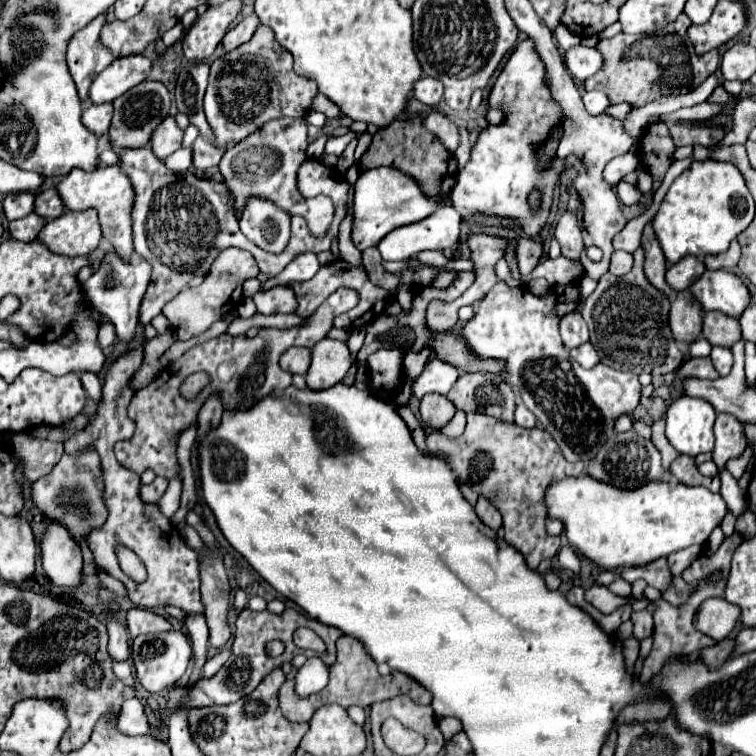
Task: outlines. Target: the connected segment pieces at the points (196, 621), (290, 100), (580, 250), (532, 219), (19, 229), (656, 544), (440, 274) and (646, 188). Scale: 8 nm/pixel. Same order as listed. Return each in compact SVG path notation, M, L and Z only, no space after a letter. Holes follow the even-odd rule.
M188 616L186 618L186 628L194 646L194 672L190 676L188 684L194 684L202 676L202 666L206 662L206 652L208 652L208 626L204 616Z
M260 24L254 36L232 54L210 64L210 80L204 96L204 114L212 126L216 144L236 144L272 118L304 118L310 112L310 102L318 92L316 82L294 74L292 54L276 42L268 26Z
M568 212L562 214L558 226L556 226L556 232L554 232L560 248L562 248L562 256L568 258L568 260L576 260L580 262L580 256L586 254L590 260L600 260L602 258L602 250L596 248L596 246L590 246L586 248L584 242L582 242L582 234L576 226L576 218Z
M530 38L522 40L504 64L488 96L488 108L500 108L504 118L500 124L488 124L480 130L478 140L470 150L468 164L458 172L456 186L452 190L452 206L464 220L474 214L506 218L516 222L528 238L536 238L548 220L554 186L566 170L566 160L552 156L548 166L538 170L540 150L548 144L552 132L562 124L564 114L560 114L560 106L552 100L544 62L540 62L536 46L532 46ZM532 188L544 192L544 204L536 214L530 212L526 200Z
M28 214L24 218L12 220L8 224L8 230L12 234L14 240L22 240L22 242L30 242L38 236L38 232L42 230L42 226L46 224L46 218L40 218L38 214Z
M568 476L558 482L550 482L546 494L548 518L560 520L568 544L590 562L598 564L604 570L624 570L632 566L646 566L648 562L668 556L676 550L688 548L692 544L704 544L710 532L720 524L728 512L726 502L720 494L712 494L704 486L684 486L682 482L648 482L636 490L616 490L616 486L604 486L592 476Z
M436 268L436 278L432 280L430 288L446 290L446 288L450 288L450 286L454 284L456 276L458 276L458 272L456 272L456 270L450 270L450 272L446 272L446 270L442 270L442 268Z
M647 170L639 172L636 186L640 188L642 194L649 193L653 187L653 178Z

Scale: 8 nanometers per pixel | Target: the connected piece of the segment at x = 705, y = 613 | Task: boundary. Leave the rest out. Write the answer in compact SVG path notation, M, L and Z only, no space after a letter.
M708 598L698 608L694 624L702 634L708 634L716 642L720 642L730 636L738 618L740 618L738 606L732 606L724 598Z

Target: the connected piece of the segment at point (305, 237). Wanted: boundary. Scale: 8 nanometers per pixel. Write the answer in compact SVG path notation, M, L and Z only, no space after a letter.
M146 144L136 150L118 150L120 162L118 166L122 172L130 178L134 192L136 192L136 202L132 210L132 230L134 230L134 252L142 258L146 258L152 264L152 282L150 288L142 300L140 306L140 326L148 326L152 318L156 318L164 304L170 302L176 294L180 294L188 282L194 276L206 276L214 258L226 250L226 248L242 248L252 252L256 258L260 270L264 274L280 274L298 254L304 252L322 252L330 250L330 242L334 236L338 236L338 224L342 222L344 214L348 212L348 190L350 184L346 180L340 180L338 174L322 166L318 160L306 160L300 170L298 170L298 190L308 196L328 196L334 202L334 220L328 228L328 234L324 238L316 238L310 234L308 224L302 216L296 216L296 224L292 224L292 238L284 252L280 254L270 254L256 244L252 244L248 238L238 228L236 220L236 204L234 198L228 190L228 184L224 180L212 180L212 178L202 178L192 172L180 172L172 174L170 180L170 170L164 166L160 158L152 154L152 148Z

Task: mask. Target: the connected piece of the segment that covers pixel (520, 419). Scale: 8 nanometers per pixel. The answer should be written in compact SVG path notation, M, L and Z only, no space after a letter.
M518 404L516 412L514 412L514 422L518 426L522 426L522 428L532 428L536 424L536 418L534 418L534 414L530 410L526 410L524 404Z

